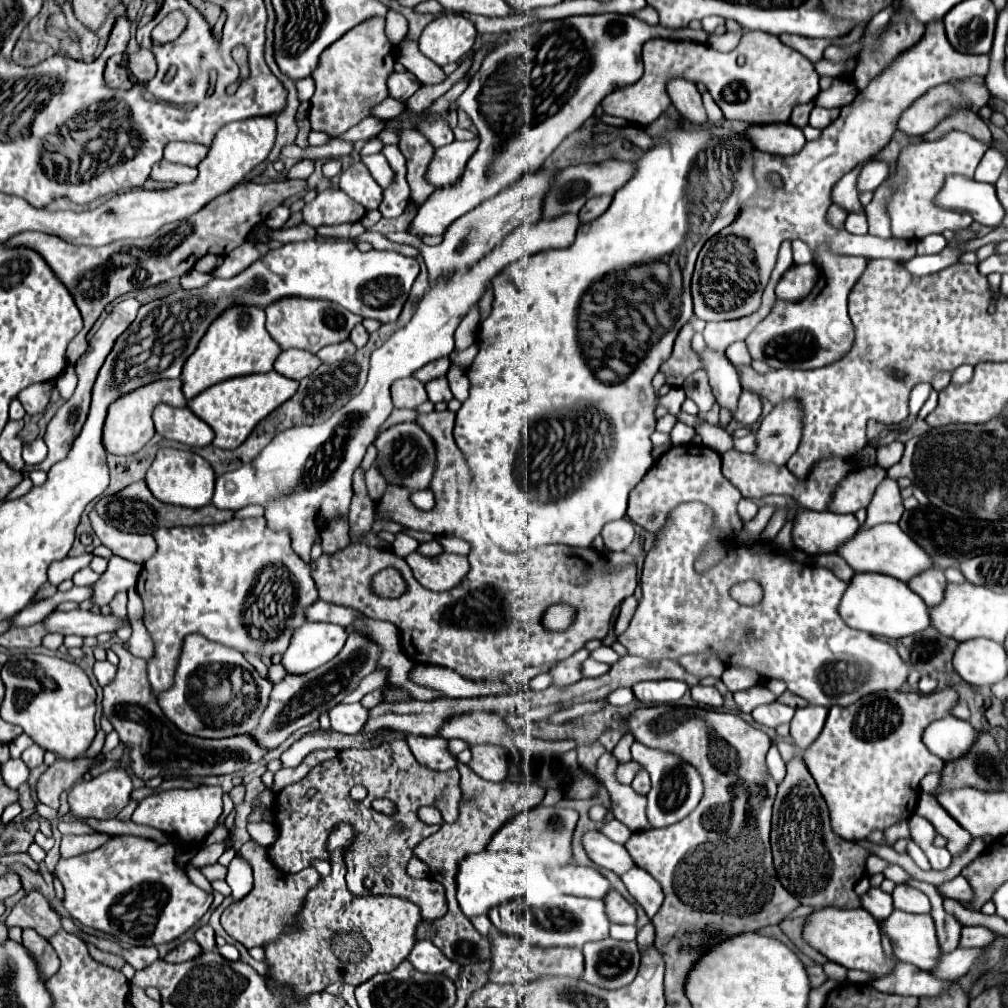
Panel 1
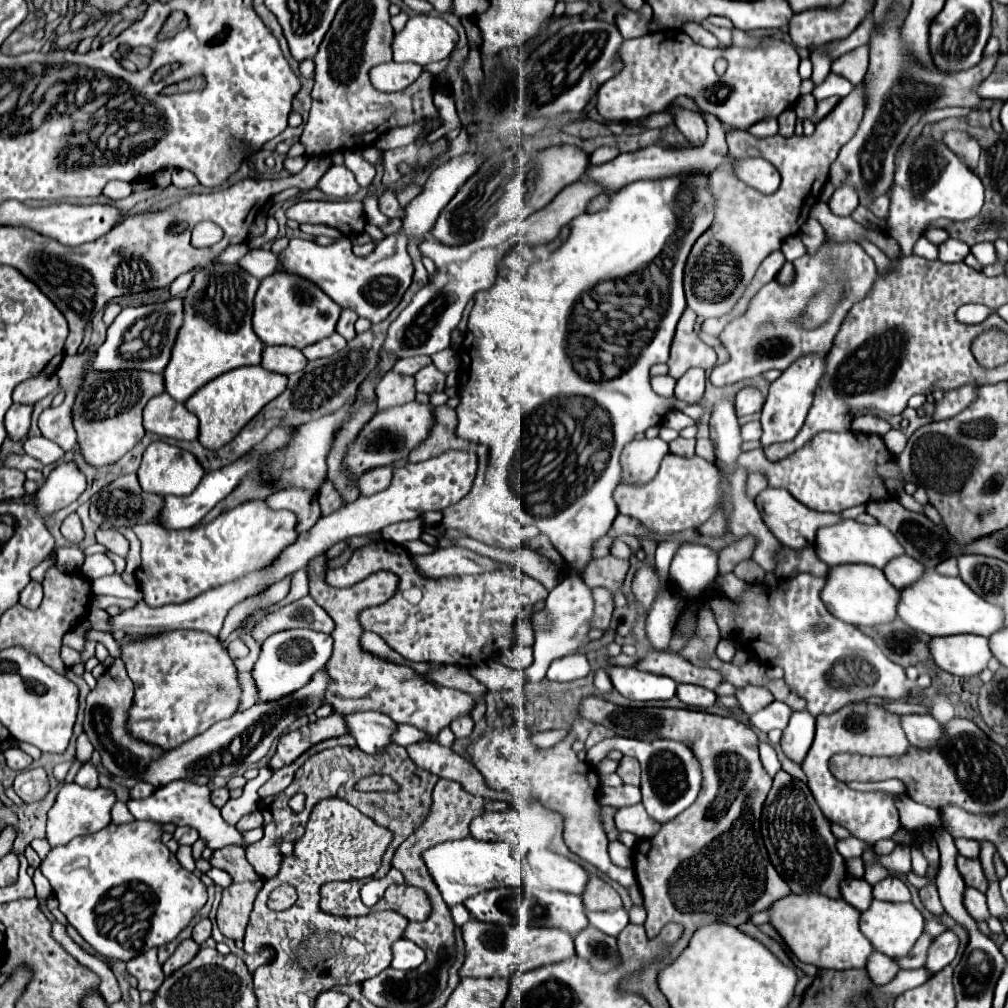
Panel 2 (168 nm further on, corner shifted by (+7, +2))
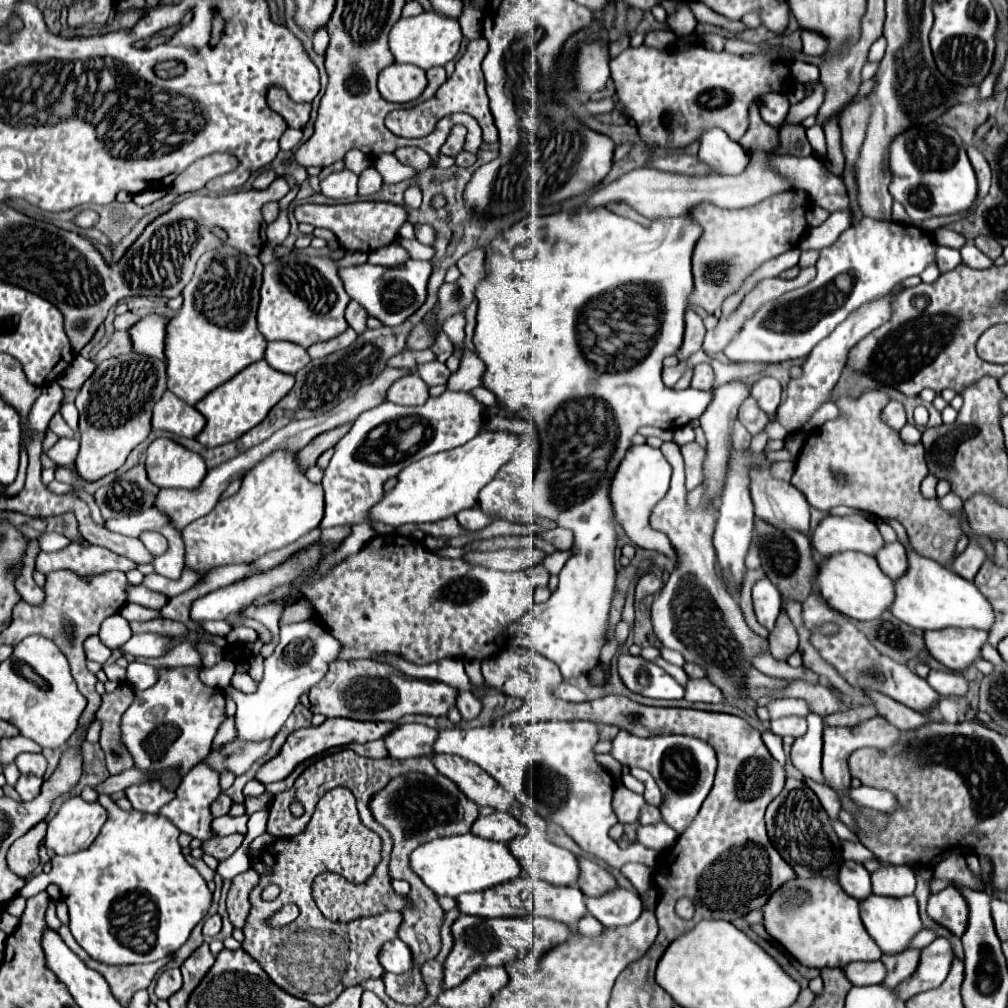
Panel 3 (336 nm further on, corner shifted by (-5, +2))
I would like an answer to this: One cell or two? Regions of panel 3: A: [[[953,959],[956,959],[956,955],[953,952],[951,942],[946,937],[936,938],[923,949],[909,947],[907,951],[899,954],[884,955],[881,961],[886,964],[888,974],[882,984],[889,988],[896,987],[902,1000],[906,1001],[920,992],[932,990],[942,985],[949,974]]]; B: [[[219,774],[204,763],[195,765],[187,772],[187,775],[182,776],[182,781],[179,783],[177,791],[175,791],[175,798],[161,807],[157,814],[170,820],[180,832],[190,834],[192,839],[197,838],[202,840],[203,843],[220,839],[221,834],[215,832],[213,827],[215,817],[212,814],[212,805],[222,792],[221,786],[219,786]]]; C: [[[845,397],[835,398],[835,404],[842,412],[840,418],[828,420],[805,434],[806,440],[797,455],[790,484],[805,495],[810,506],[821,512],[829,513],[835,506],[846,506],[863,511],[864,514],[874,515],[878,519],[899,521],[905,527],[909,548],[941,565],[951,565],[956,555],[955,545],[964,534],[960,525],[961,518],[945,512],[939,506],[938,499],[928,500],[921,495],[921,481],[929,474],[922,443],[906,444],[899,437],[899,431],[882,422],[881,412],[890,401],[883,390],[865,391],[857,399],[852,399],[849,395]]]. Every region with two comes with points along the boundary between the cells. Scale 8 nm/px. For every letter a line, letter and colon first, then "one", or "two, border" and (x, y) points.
A: two, border (922, 949), (921, 957), (914, 972), (896, 987)
B: one
C: one

